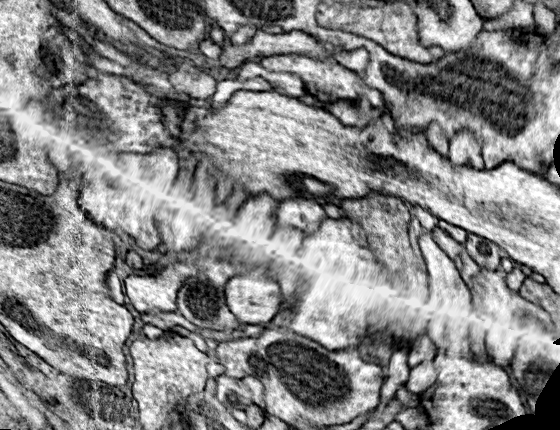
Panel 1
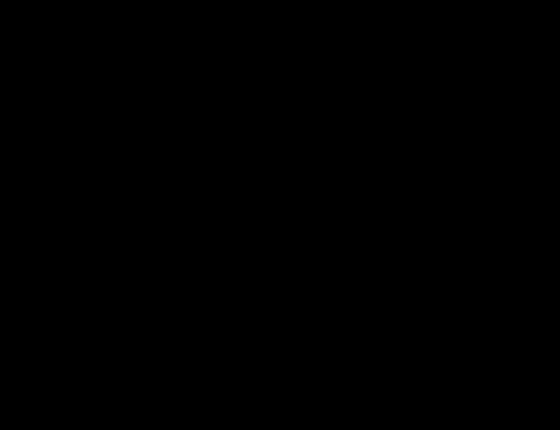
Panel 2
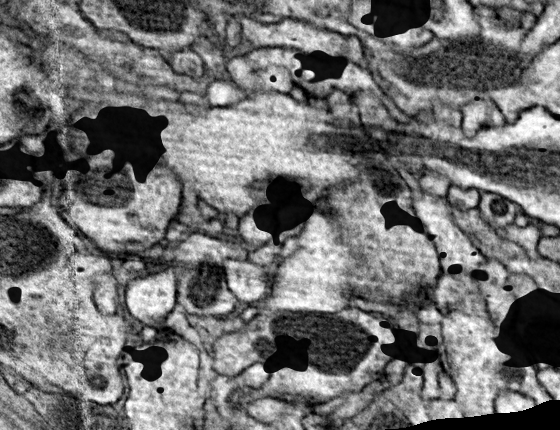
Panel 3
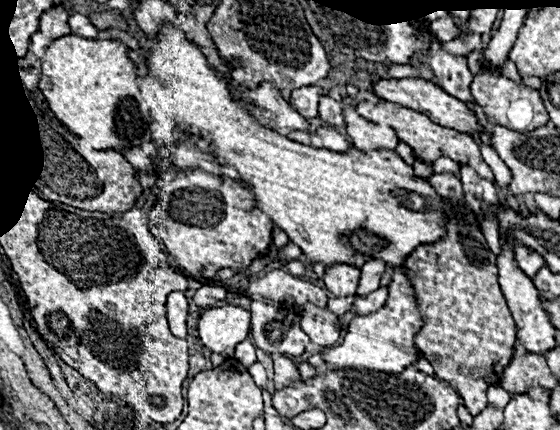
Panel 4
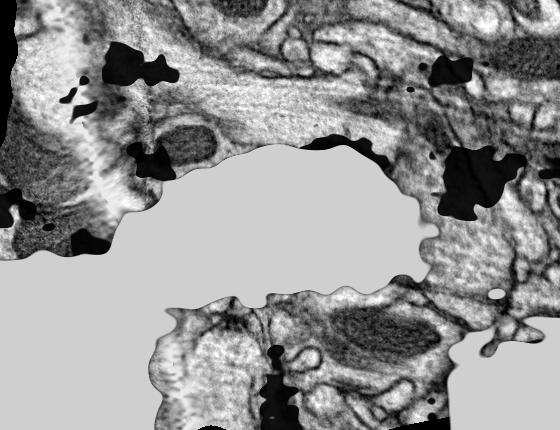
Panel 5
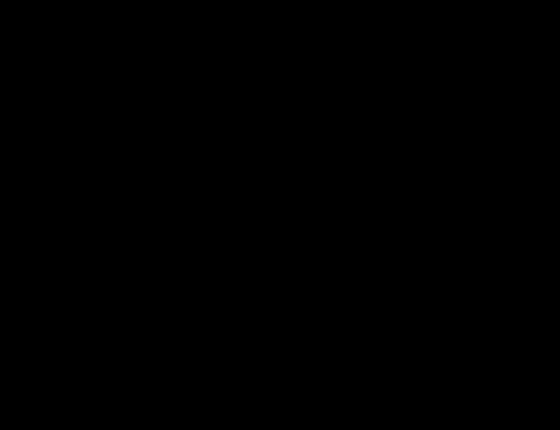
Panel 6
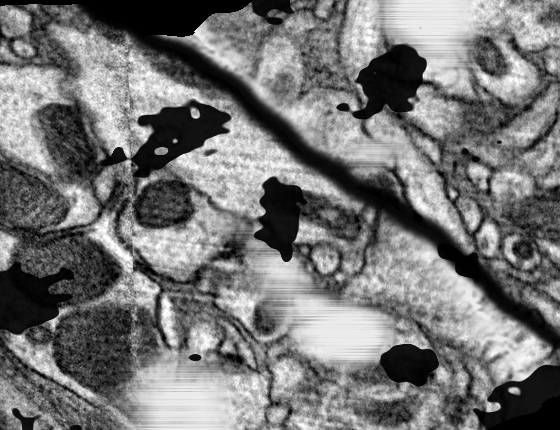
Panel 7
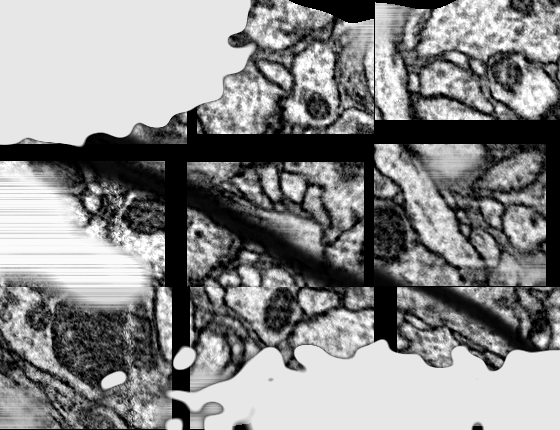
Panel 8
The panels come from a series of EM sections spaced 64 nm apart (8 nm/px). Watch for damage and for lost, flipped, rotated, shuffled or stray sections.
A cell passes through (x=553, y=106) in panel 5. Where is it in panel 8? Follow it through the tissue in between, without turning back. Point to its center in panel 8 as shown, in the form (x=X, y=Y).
(x=525, y=228)

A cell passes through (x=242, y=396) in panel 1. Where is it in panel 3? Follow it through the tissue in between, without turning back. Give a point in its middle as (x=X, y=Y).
(x=232, y=395)

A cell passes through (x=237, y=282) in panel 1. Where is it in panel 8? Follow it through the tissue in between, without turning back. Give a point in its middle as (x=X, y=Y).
(x=314, y=303)

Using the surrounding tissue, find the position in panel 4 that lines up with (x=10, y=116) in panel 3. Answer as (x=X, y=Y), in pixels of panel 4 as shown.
(x=117, y=122)

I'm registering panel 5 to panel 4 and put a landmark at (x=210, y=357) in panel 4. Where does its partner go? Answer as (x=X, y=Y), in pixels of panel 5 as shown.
(x=207, y=317)

